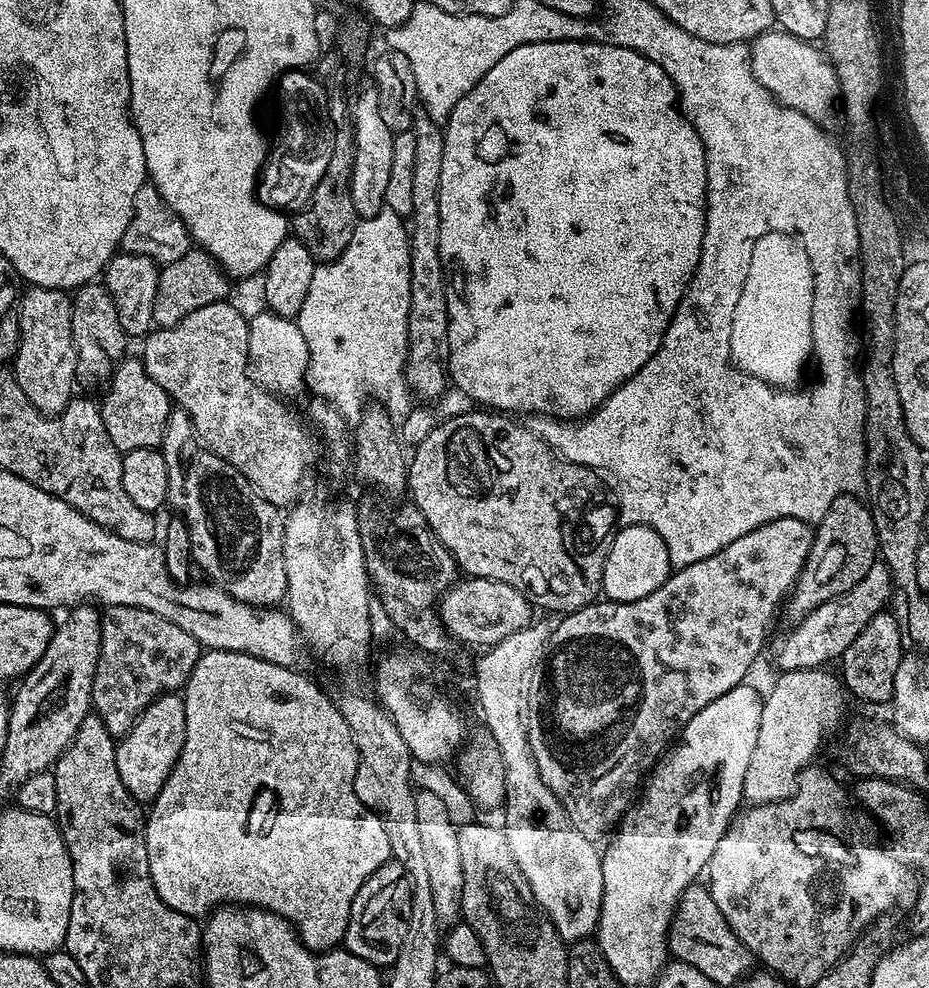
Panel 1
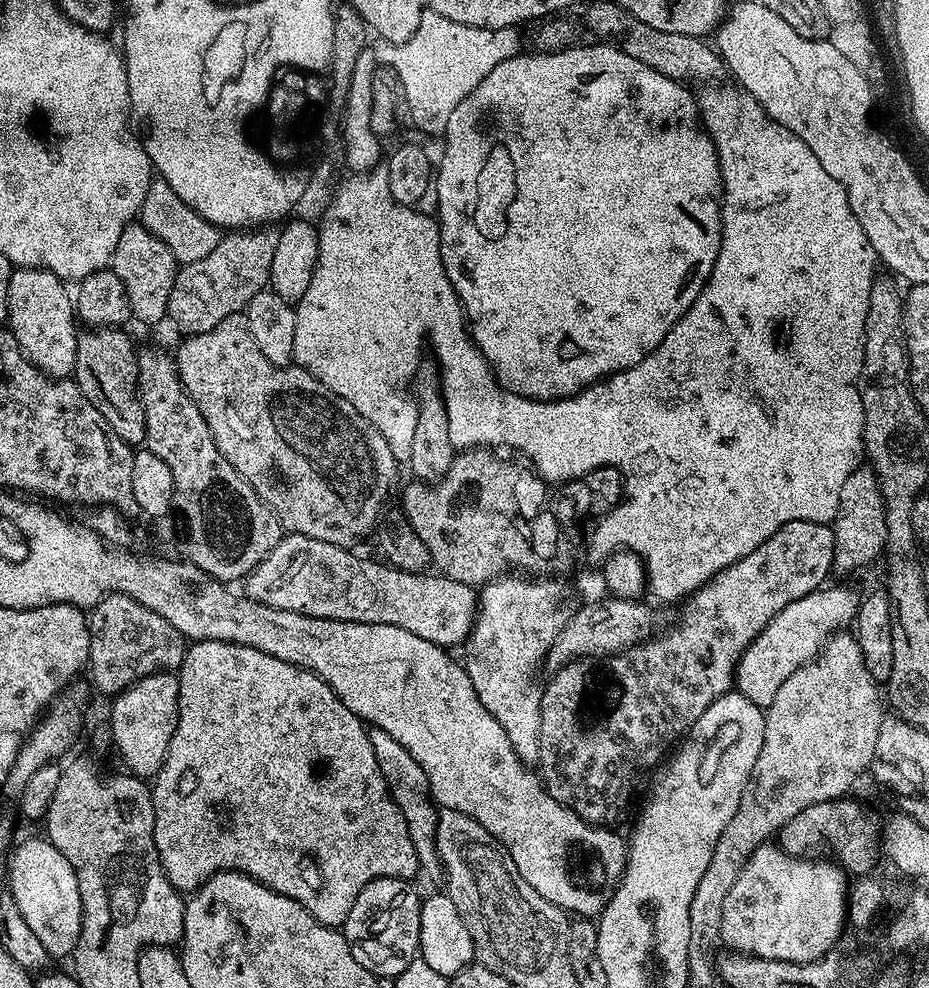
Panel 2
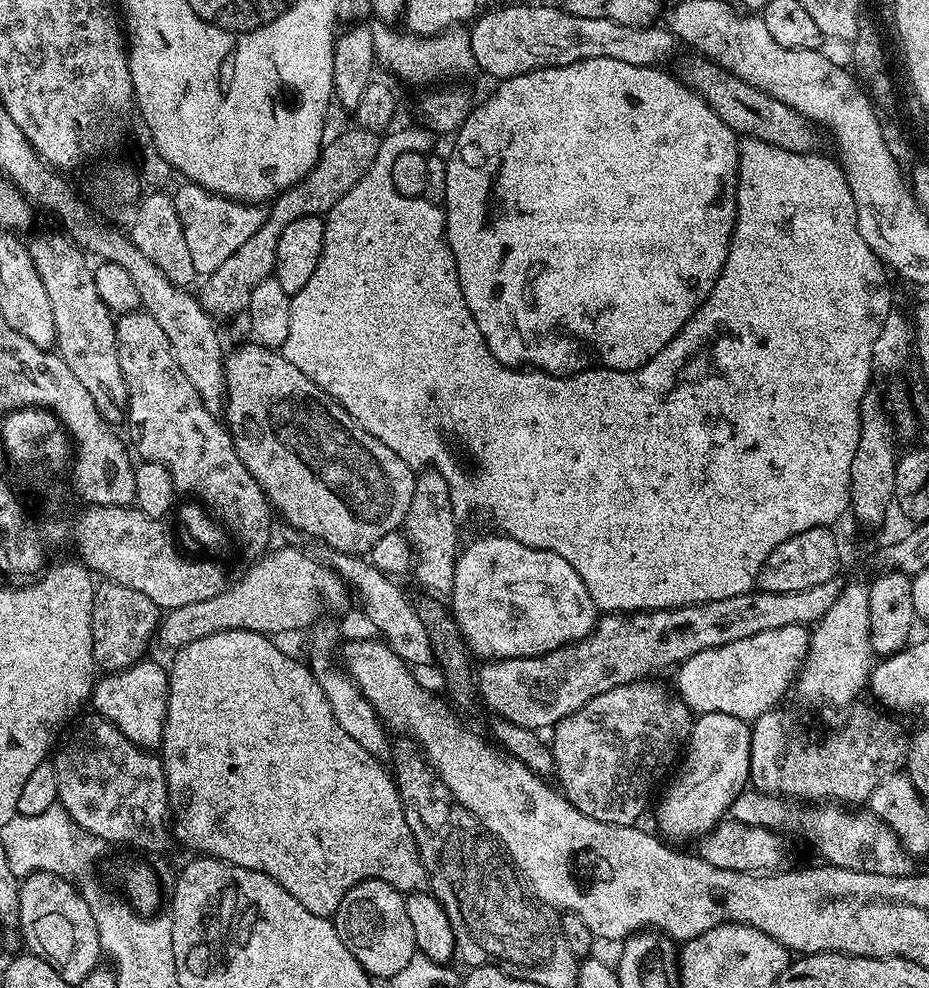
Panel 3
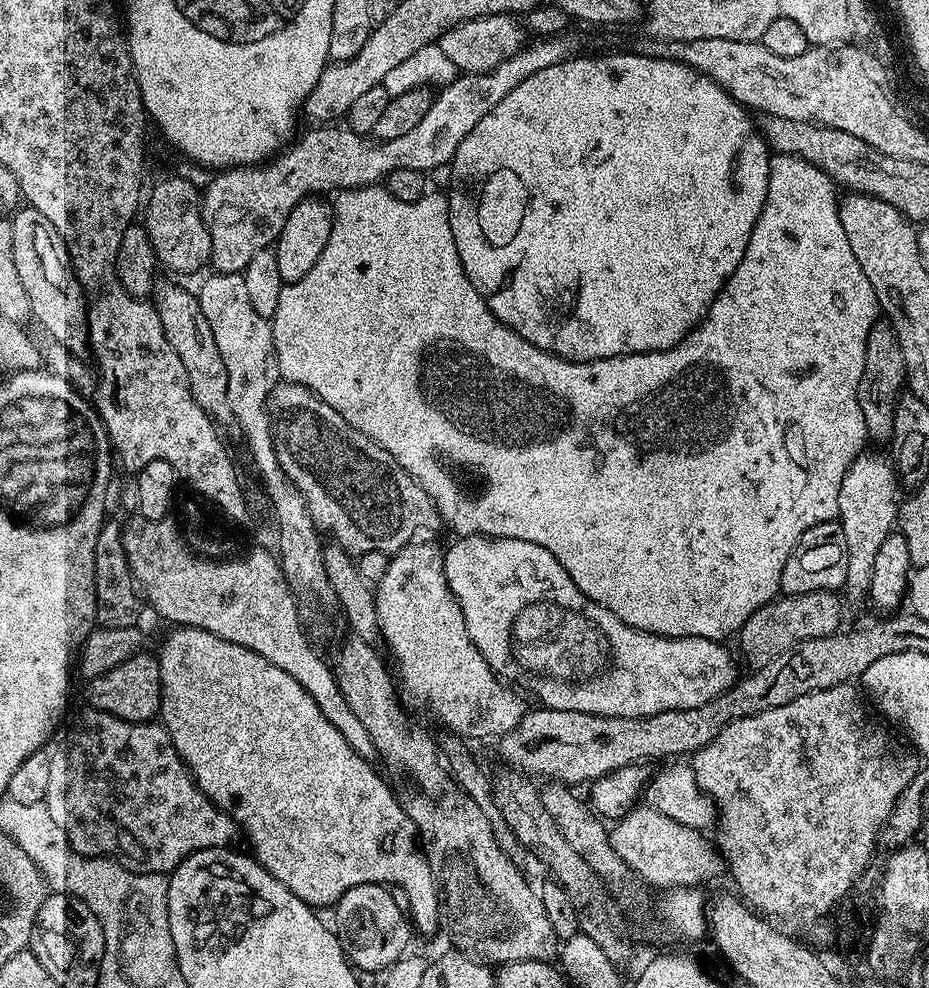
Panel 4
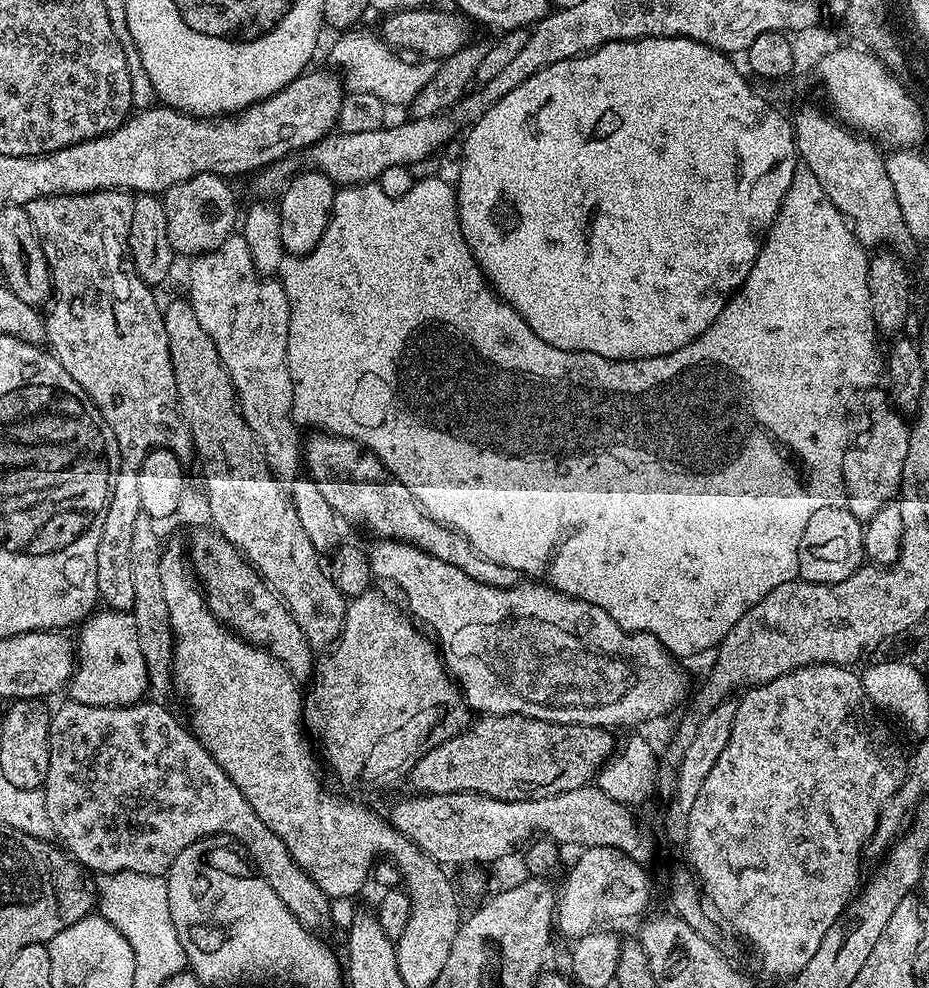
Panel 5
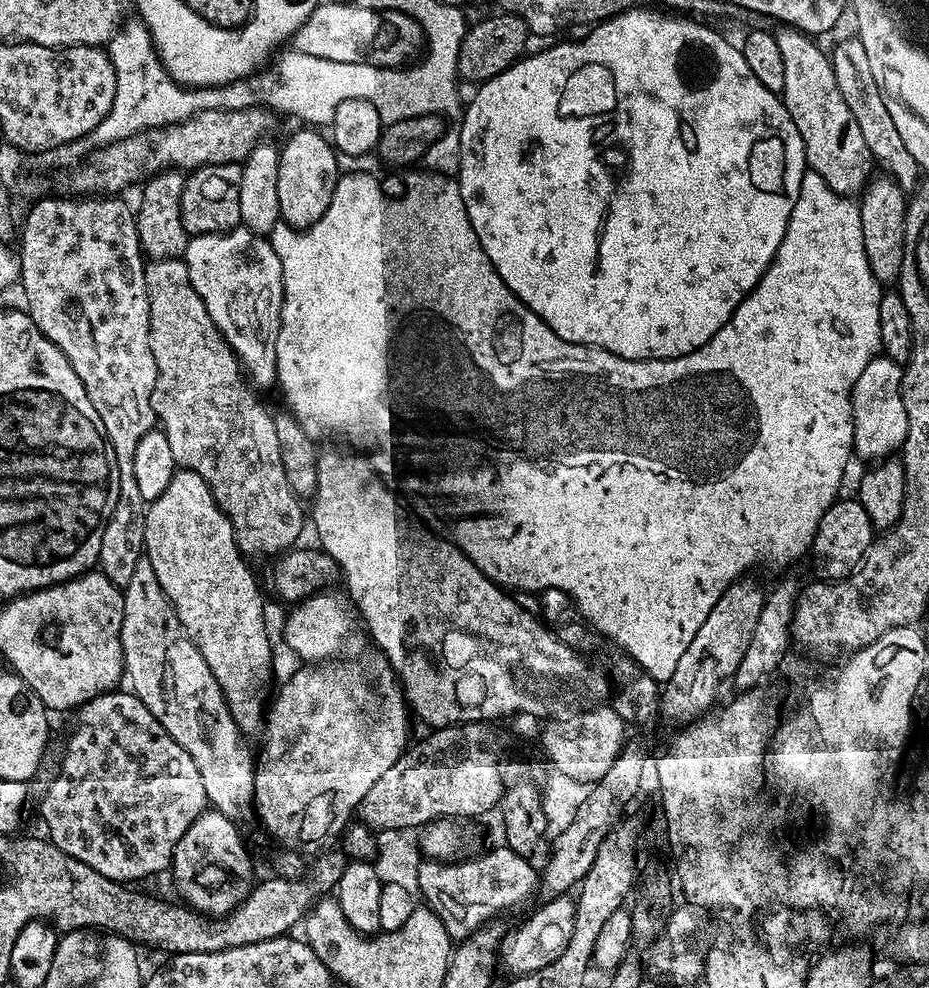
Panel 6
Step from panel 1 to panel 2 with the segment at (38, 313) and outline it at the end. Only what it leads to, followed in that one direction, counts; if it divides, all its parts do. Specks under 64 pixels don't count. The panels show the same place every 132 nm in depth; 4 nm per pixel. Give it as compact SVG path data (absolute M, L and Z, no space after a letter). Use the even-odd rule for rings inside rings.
M16 268L10 278L8 290L8 318L7 327L18 346L24 352L24 357L33 364L39 372L54 380L71 377L76 371L76 351L78 350L78 317L74 307L73 297L66 289L65 281L59 280L52 272L45 268Z

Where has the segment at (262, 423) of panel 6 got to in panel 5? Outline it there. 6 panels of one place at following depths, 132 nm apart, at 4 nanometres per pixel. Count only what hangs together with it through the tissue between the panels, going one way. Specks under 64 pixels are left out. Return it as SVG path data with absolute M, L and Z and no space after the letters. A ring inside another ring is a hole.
M180 298L170 301L169 304L165 303L162 311L166 338L170 342L176 393L180 399L180 414L184 418L184 425L192 435L195 459L197 461L200 459L200 472L204 475L204 496L208 499L208 516L212 519L211 527L218 530L240 551L252 565L253 570L279 596L290 610L294 622L302 626L302 634L306 634L313 649L327 649L335 644L336 637L342 634L349 597L345 596L344 591L336 585L335 579L326 571L325 565L324 568L320 565L321 553L316 552L310 538L306 538L298 522L298 514L292 505L291 495L270 470L259 442L254 438L250 426L246 426L230 374L218 358L218 350L210 334L206 334L198 318L194 318L191 304L187 299Z

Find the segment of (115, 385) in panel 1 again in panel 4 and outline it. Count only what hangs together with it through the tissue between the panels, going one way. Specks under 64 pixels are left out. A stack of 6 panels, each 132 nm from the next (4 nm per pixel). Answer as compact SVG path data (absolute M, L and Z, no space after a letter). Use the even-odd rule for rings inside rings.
M17 207L10 219L14 267L26 289L26 298L30 298L31 319L37 320L53 341L61 343L73 355L83 357L89 347L86 293L72 268L64 239L50 226L50 218L33 208Z

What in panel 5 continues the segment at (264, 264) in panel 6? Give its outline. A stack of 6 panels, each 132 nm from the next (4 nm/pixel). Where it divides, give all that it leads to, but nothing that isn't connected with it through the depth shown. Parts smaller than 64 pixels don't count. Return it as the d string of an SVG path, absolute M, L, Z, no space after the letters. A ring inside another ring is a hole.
M233 234L229 236L226 242L222 242L222 246L218 246L214 250L204 252L201 256L195 257L191 261L192 269L188 272L188 293L186 299L194 310L194 318L198 318L202 330L206 330L206 334L210 334L210 338L214 342L214 346L218 350L218 358L226 366L226 370L232 379L232 385L236 391L236 400L240 404L240 413L246 422L246 426L250 426L250 430L254 434L254 438L260 444L260 448L264 452L266 462L270 466L270 470L275 474L277 480L281 482L291 482L301 475L302 472L302 436L299 436L298 425L292 418L292 403L294 402L294 390L292 389L292 379L290 378L290 370L288 369L288 331L290 330L290 306L288 305L288 295L284 289L284 285L276 278L265 278L261 273L256 271L254 260L250 258L250 246L246 246L243 235Z

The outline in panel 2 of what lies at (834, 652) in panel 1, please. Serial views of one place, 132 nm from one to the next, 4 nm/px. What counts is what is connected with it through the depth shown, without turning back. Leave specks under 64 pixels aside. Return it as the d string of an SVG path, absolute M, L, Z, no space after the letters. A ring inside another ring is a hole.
M821 586L815 592L806 594L806 598L798 598L786 606L750 642L750 646L742 654L740 664L736 667L736 676L785 676L790 678L794 670L806 666L815 660L824 645L837 632L847 629L855 621L856 612L860 608L861 593L852 588L828 588Z

